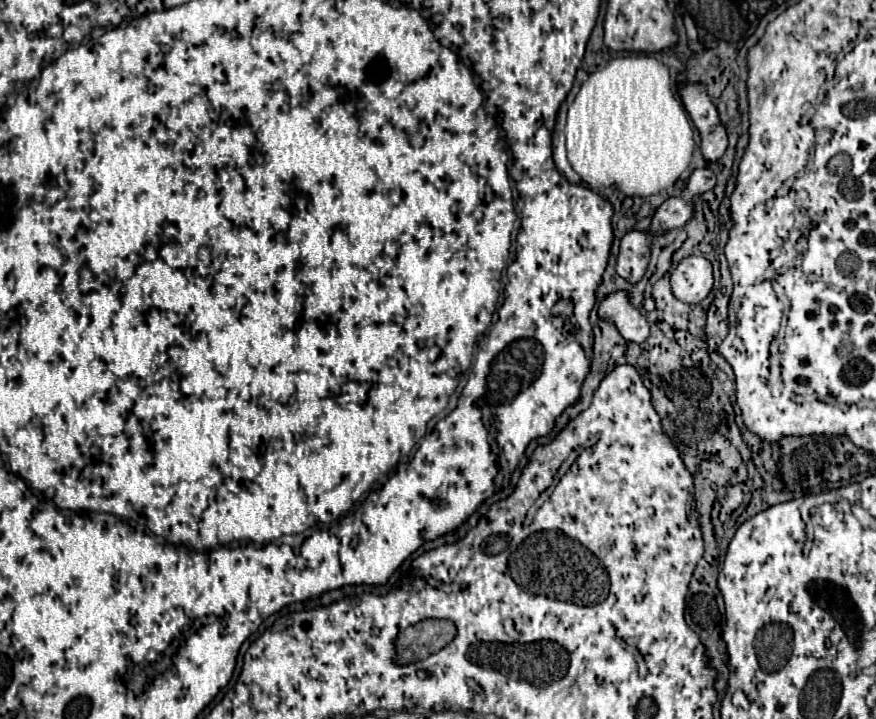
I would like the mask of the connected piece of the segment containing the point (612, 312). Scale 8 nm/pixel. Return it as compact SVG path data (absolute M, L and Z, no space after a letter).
M616 290L602 298L598 304L598 318L612 322L630 342L644 342L650 336L648 320L630 304L630 296L624 290Z

